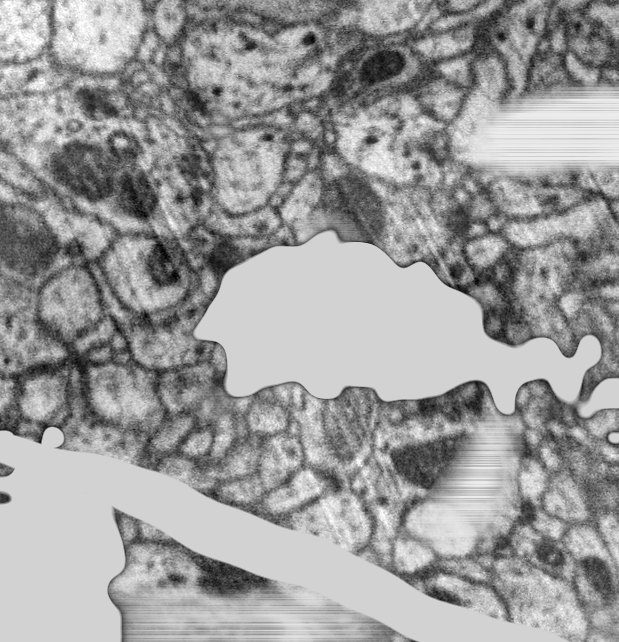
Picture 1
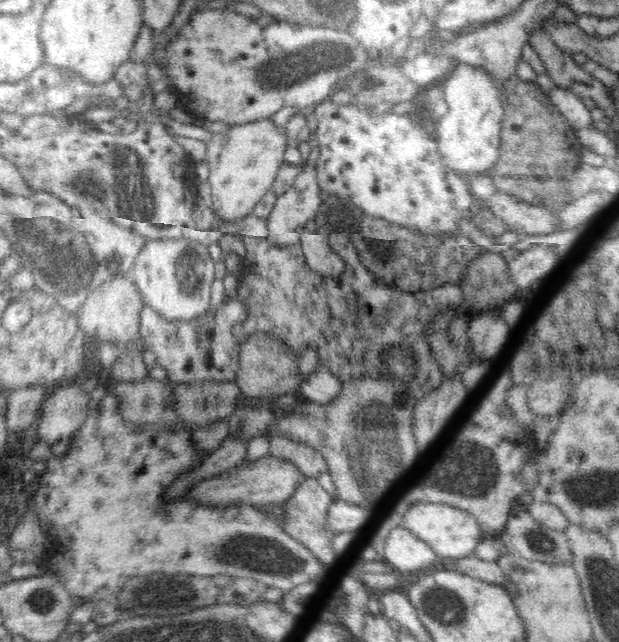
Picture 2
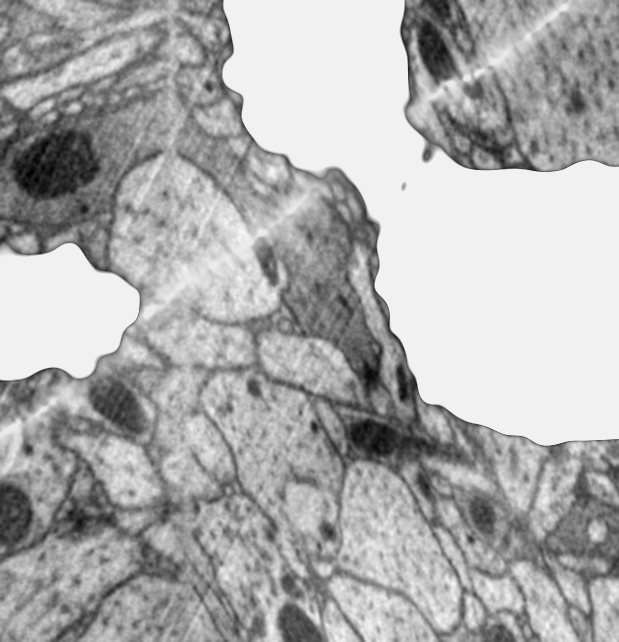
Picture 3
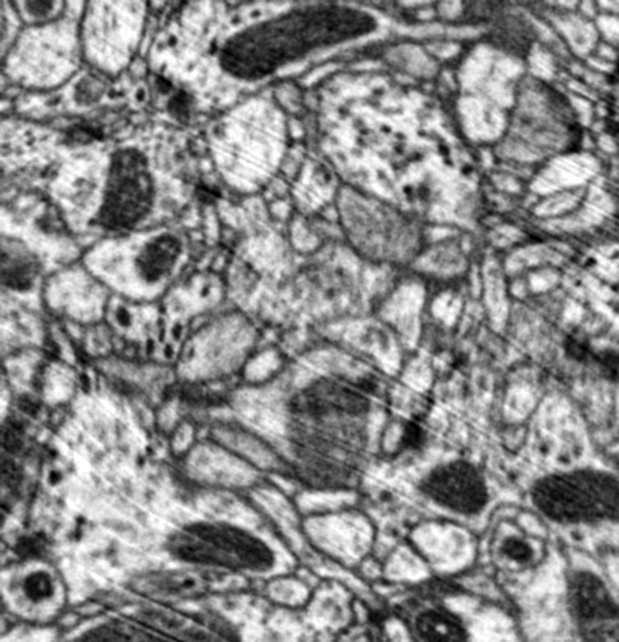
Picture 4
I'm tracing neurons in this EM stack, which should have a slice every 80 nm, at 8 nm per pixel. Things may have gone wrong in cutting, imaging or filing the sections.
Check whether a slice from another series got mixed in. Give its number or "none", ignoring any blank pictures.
3

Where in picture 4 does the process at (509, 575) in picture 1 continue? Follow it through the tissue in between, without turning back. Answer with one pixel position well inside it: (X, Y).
(540, 597)

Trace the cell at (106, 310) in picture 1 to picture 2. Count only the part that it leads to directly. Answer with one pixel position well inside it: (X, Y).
(206, 348)

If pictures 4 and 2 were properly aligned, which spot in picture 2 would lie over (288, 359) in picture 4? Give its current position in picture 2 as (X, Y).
(339, 370)

